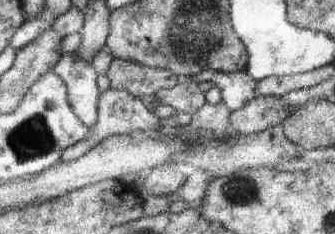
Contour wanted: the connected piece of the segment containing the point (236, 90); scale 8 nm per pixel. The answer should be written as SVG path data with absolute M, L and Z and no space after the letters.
M205 70L192 78L194 82L212 81L221 91L222 102L227 104L230 112L236 112L248 106L258 94L258 83L247 70L237 73L219 73Z

